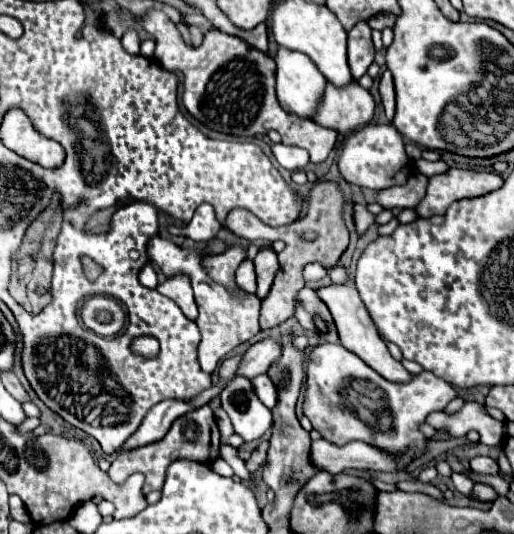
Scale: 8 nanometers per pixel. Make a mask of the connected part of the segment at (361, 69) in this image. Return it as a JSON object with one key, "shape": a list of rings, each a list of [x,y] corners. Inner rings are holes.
{"shape":[[[357,22],[353,30],[349,30],[349,66],[355,80],[359,80],[367,72],[373,56],[375,50],[371,40],[371,28],[367,22]]]}

